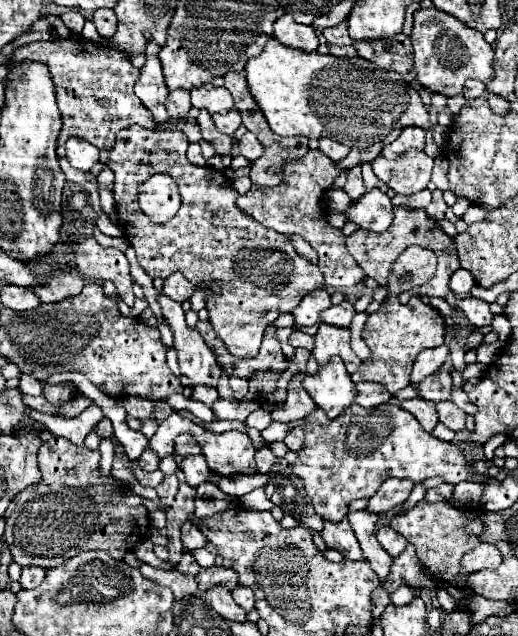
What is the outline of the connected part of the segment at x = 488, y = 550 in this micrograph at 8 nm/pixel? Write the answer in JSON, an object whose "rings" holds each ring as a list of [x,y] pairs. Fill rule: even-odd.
{"rings":[[[479,544],[471,552],[467,552],[461,560],[461,574],[469,576],[473,570],[481,570],[485,566],[499,566],[501,554],[493,544]]]}

